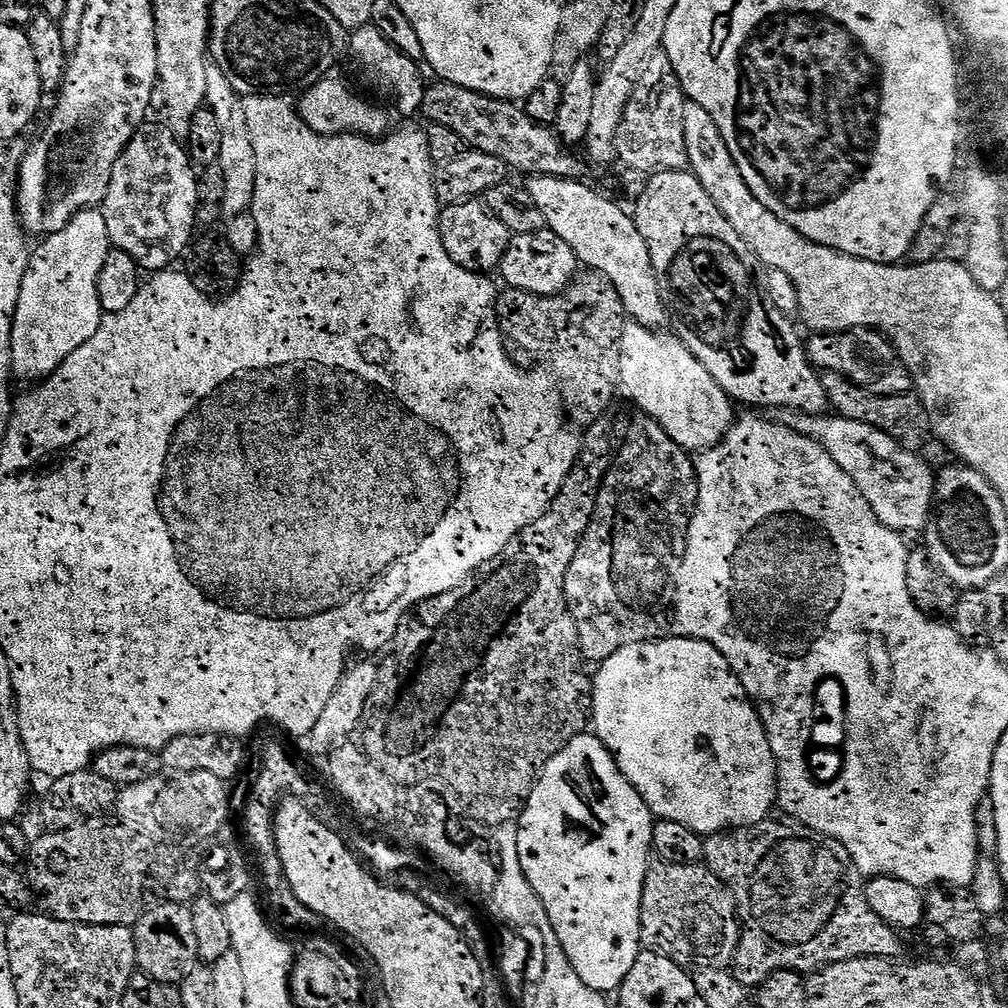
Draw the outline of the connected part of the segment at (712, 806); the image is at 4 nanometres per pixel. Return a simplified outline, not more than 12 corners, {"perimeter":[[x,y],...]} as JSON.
{"perimeter":[[704,640],[608,652],[595,735],[653,817],[762,824],[778,761]]}

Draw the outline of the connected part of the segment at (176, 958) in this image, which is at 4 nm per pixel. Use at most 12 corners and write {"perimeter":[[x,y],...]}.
{"perimeter":[[161,902],[136,921],[139,967],[179,986],[201,955],[191,907]]}

